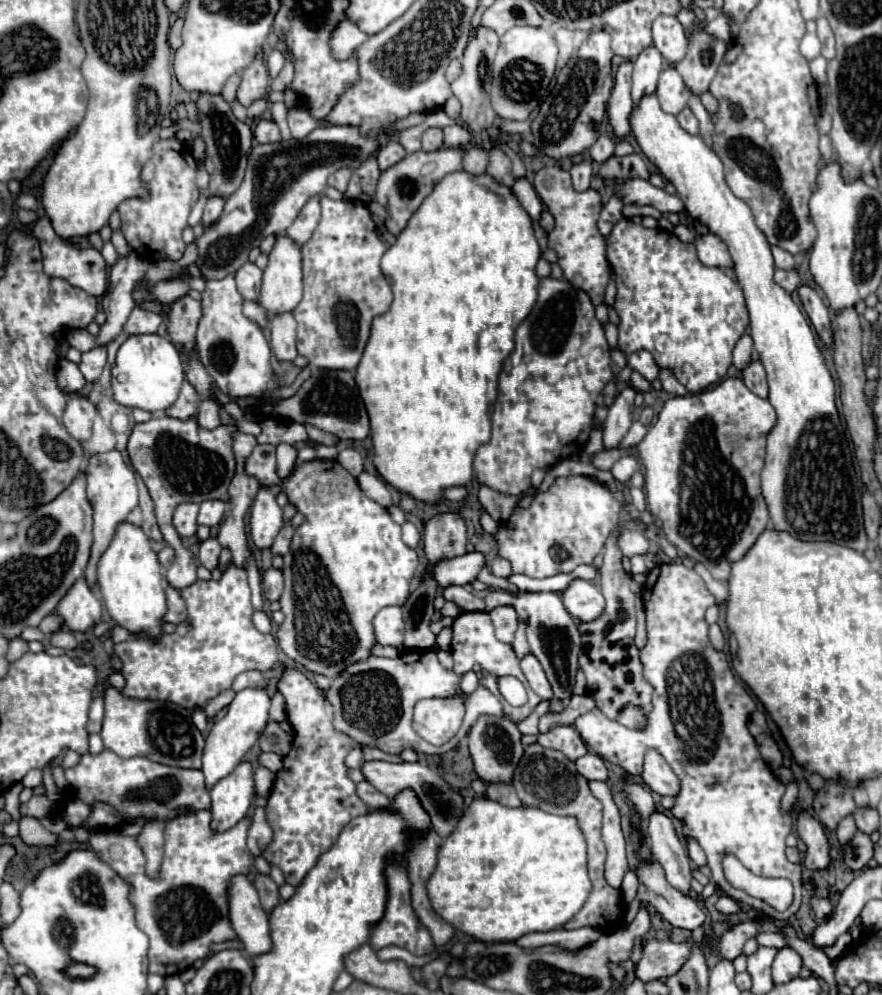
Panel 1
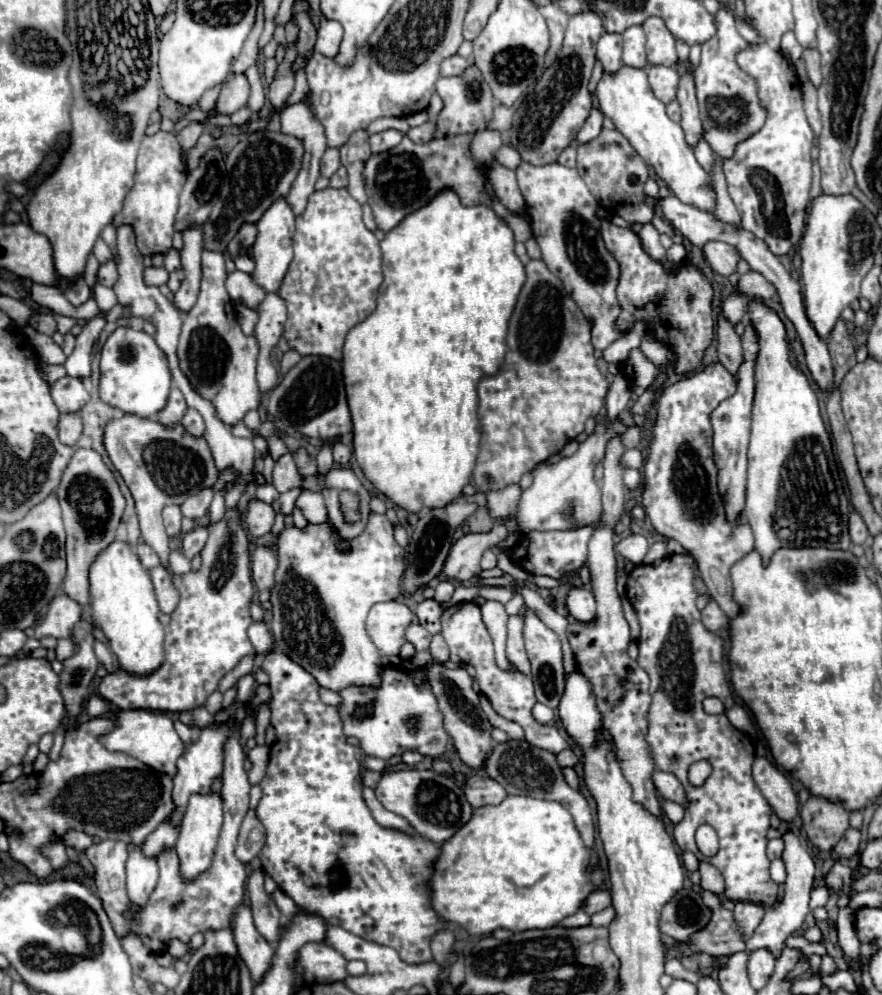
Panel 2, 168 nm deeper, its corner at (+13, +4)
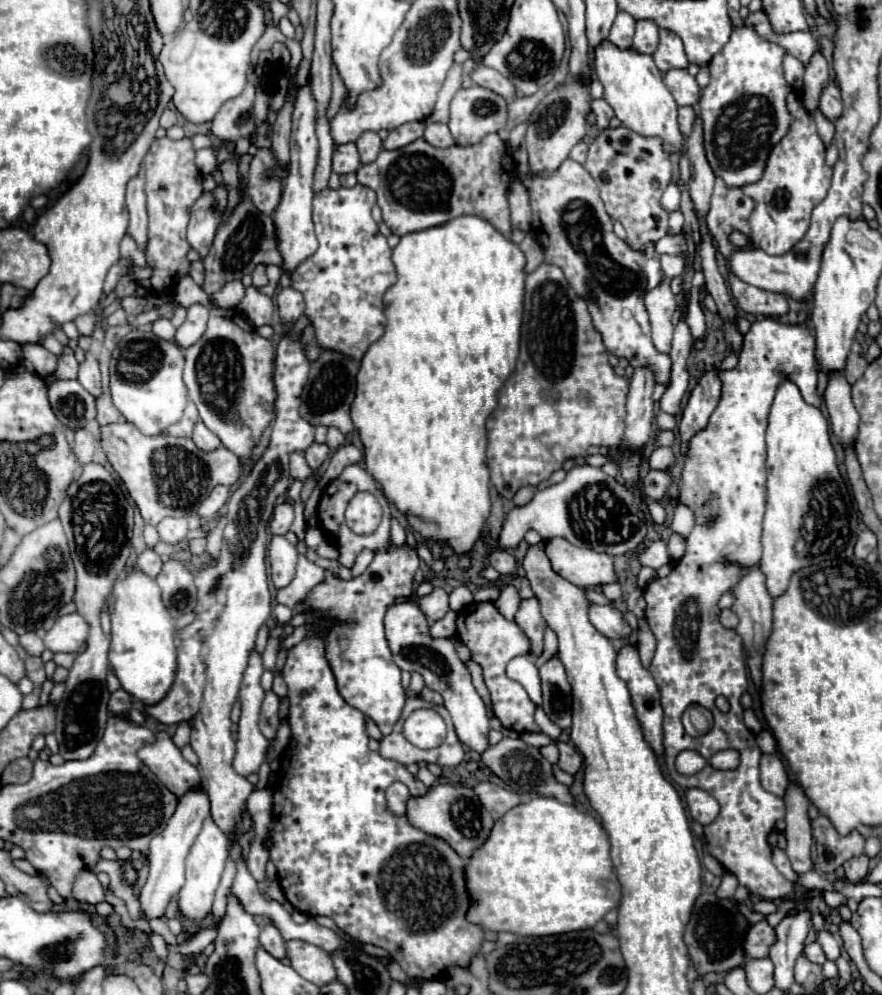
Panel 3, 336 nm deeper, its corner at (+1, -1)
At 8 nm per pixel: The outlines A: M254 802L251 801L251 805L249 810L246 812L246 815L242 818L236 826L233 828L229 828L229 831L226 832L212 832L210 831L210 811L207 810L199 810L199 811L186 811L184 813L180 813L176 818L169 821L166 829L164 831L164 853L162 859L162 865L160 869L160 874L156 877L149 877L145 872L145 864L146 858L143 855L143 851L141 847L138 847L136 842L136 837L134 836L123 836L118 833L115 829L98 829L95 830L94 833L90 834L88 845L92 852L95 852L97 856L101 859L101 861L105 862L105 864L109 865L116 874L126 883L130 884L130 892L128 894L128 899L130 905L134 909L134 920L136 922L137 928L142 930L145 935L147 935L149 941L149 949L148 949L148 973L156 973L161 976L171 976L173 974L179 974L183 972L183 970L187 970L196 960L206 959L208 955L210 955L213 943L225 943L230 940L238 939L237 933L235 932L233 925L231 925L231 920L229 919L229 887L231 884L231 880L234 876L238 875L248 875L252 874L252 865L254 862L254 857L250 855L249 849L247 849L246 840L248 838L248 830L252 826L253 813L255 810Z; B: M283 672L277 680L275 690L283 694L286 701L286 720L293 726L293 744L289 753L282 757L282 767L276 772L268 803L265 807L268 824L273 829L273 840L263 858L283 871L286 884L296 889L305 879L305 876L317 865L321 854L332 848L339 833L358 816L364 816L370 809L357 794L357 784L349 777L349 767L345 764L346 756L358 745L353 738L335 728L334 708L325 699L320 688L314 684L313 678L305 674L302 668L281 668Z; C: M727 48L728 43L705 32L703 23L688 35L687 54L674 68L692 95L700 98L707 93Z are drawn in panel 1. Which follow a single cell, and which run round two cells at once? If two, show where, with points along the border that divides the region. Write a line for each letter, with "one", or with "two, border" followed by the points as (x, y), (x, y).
A: one
B: one
C: one

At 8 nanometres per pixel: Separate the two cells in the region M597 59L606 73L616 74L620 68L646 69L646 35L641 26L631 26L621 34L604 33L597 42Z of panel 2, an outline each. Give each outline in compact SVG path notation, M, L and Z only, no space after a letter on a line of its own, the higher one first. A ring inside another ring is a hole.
M631 26L622 34L623 37L623 67L646 69L649 62L646 54L646 35L641 26Z
M604 33L597 42L596 56L606 73L616 74L623 68L623 37L621 34Z

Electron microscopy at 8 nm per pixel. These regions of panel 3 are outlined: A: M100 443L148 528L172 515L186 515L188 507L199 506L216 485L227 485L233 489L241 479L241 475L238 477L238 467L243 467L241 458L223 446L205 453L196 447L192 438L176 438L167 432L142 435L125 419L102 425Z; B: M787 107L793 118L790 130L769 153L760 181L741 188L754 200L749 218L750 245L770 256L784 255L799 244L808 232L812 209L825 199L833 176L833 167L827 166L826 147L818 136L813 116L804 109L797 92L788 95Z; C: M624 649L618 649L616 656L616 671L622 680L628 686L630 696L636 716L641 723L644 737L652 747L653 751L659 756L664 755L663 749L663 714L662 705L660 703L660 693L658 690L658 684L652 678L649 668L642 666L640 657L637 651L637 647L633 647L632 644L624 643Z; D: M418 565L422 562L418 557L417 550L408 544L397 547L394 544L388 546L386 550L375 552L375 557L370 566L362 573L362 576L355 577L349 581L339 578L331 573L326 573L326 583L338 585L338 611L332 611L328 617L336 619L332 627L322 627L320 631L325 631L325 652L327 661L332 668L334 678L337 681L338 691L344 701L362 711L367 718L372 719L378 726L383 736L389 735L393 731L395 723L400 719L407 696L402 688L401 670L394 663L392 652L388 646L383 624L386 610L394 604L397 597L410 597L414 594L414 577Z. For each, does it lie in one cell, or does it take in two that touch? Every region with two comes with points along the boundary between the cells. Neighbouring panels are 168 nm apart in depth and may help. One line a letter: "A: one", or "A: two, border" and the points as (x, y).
A: one
B: one
C: one
D: one

